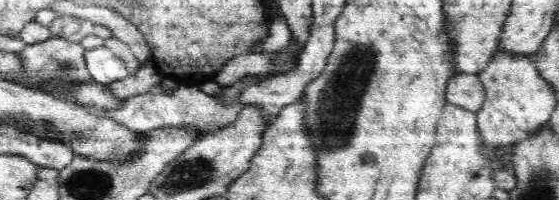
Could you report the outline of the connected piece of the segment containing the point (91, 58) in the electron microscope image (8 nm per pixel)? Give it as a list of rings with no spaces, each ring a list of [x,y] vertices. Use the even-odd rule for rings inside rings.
[[[100,46],[85,50],[84,59],[88,71],[97,83],[112,85],[113,82],[124,79],[128,74],[124,62],[107,47]]]

